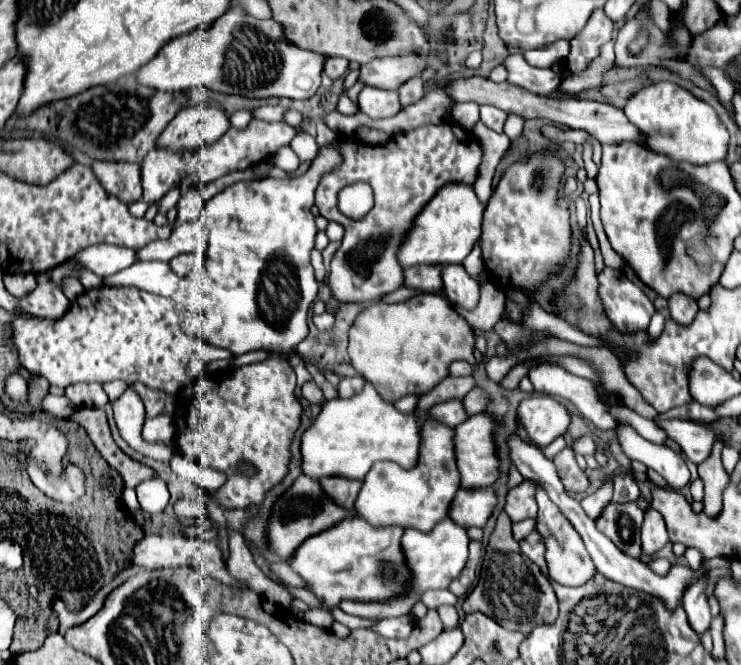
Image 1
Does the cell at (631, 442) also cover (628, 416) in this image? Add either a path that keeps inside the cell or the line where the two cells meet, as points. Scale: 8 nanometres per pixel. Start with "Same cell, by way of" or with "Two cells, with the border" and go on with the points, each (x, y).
Two cells, with the border (630, 426), (642, 438), (654, 444), (663, 445)

